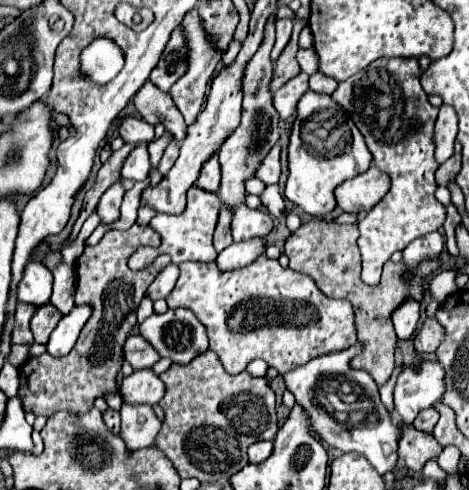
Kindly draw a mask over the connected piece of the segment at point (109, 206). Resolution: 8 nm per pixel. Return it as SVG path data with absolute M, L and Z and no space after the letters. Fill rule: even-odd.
M117 180L117 182L111 184L111 186L107 188L107 192L101 196L99 206L97 206L97 212L99 212L99 216L103 218L103 224L113 222L113 220L119 218L119 206L121 206L123 194L125 194L125 188L123 188L121 180Z

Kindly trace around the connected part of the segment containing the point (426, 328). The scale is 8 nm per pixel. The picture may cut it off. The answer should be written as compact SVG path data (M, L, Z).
M427 318L425 324L417 330L413 342L415 342L415 350L417 354L433 354L441 342L443 330L439 326L439 322L435 318Z

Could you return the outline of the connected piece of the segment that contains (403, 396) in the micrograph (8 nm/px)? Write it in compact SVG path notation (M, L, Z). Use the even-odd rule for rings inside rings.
M425 360L421 364L421 370L403 368L393 392L395 412L401 422L409 426L423 408L431 408L435 402L439 402L443 392L445 382L439 362Z

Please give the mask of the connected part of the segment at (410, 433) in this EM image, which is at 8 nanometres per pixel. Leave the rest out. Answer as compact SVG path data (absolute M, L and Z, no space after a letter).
M401 426L403 436L399 442L399 458L405 462L405 466L413 472L421 472L425 462L429 460L437 460L437 456L441 454L441 446L437 444L437 440L425 432L415 430L413 426L409 430L405 430L405 426Z

